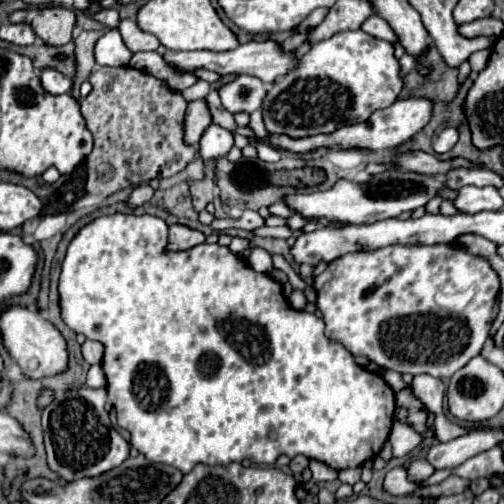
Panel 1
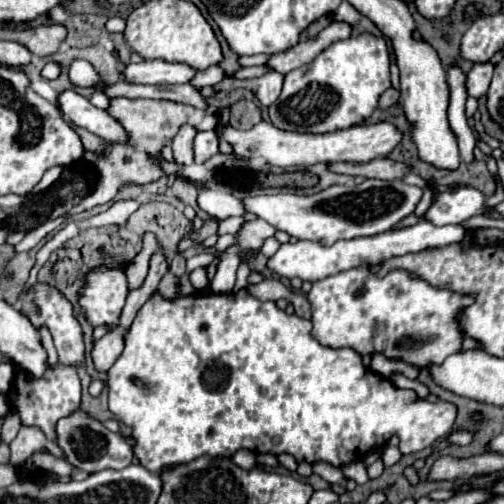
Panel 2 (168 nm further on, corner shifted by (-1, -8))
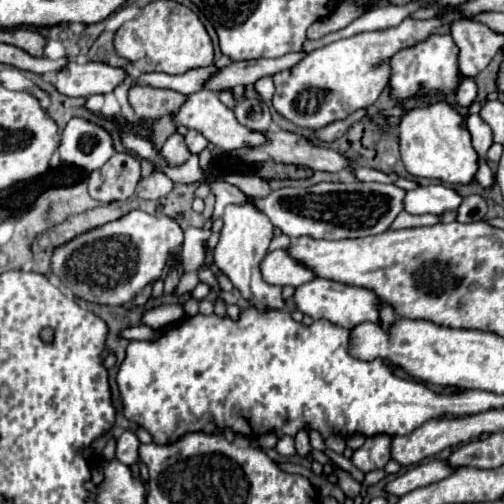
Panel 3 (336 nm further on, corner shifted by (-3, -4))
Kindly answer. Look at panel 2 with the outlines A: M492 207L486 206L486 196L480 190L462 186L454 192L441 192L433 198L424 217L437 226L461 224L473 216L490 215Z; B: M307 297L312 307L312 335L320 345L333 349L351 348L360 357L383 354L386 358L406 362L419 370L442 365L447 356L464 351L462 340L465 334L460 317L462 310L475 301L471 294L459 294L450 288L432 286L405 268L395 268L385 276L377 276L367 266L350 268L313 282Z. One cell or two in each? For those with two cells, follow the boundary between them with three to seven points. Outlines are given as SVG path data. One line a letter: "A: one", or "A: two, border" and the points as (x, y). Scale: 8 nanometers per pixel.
A: one
B: one

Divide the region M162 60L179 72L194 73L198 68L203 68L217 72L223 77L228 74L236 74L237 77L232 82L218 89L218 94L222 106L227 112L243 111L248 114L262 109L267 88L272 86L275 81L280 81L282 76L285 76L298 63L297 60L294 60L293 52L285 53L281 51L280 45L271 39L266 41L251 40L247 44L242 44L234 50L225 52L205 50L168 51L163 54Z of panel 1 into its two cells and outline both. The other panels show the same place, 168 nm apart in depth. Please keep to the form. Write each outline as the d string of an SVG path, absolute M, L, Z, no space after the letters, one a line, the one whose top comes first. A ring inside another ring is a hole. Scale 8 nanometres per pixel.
M268 39L266 41L251 40L247 44L242 44L234 50L225 52L213 52L205 50L195 51L168 51L162 56L165 64L172 68L176 68L179 72L194 73L198 68L217 72L220 75L227 76L236 75L250 75L262 80L264 85L272 86L275 81L280 81L282 76L296 67L298 63L294 60L293 52L285 53L281 51L280 45L275 41Z
M237 75L227 85L218 89L223 108L227 112L252 112L262 109L268 86L262 80L250 75Z

